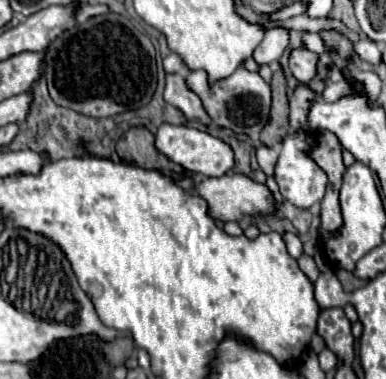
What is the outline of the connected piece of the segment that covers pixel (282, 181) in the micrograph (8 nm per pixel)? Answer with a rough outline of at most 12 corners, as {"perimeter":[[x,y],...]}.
{"perimeter":[[289,134],[275,180],[283,198],[311,208],[323,198],[325,172],[305,154],[313,136]]}

